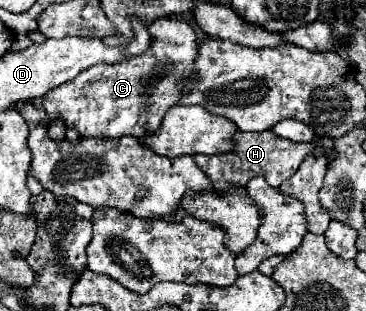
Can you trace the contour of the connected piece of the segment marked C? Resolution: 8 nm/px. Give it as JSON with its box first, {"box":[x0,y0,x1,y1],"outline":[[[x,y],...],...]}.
{"box":[32,17,198,139],"outline":[[[178,17],[156,19],[148,27],[148,33],[152,43],[142,55],[124,59],[120,63],[98,63],[88,67],[74,81],[56,87],[56,91],[44,95],[42,101],[34,99],[32,103],[42,107],[50,121],[60,115],[66,125],[74,125],[82,137],[118,139],[132,135],[140,139],[146,131],[156,131],[166,111],[180,99],[182,87],[178,81],[196,79],[192,65],[198,55],[198,43],[194,29]]]}

